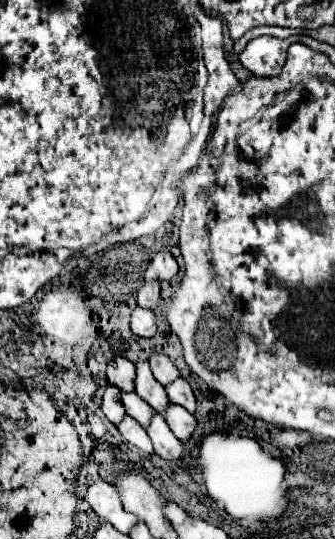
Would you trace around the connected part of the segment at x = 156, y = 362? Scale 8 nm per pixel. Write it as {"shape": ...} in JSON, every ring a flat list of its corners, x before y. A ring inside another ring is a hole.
{"shape":[[153,352,149,356,149,364,151,364,151,372,153,372,155,380,159,380,163,386,167,386,169,382,173,382,179,376,179,370,175,368,175,364,165,354]]}

